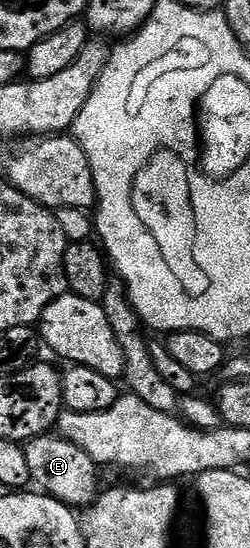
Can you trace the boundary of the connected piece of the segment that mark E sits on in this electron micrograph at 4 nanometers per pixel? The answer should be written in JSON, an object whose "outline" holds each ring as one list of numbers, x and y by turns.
{"outline":[[48,432,40,438,31,439,26,443,25,449,32,483,42,493,72,508,86,508,95,501,101,490,101,485,99,486,101,470,84,450,77,448,77,444,73,444,58,433]]}

